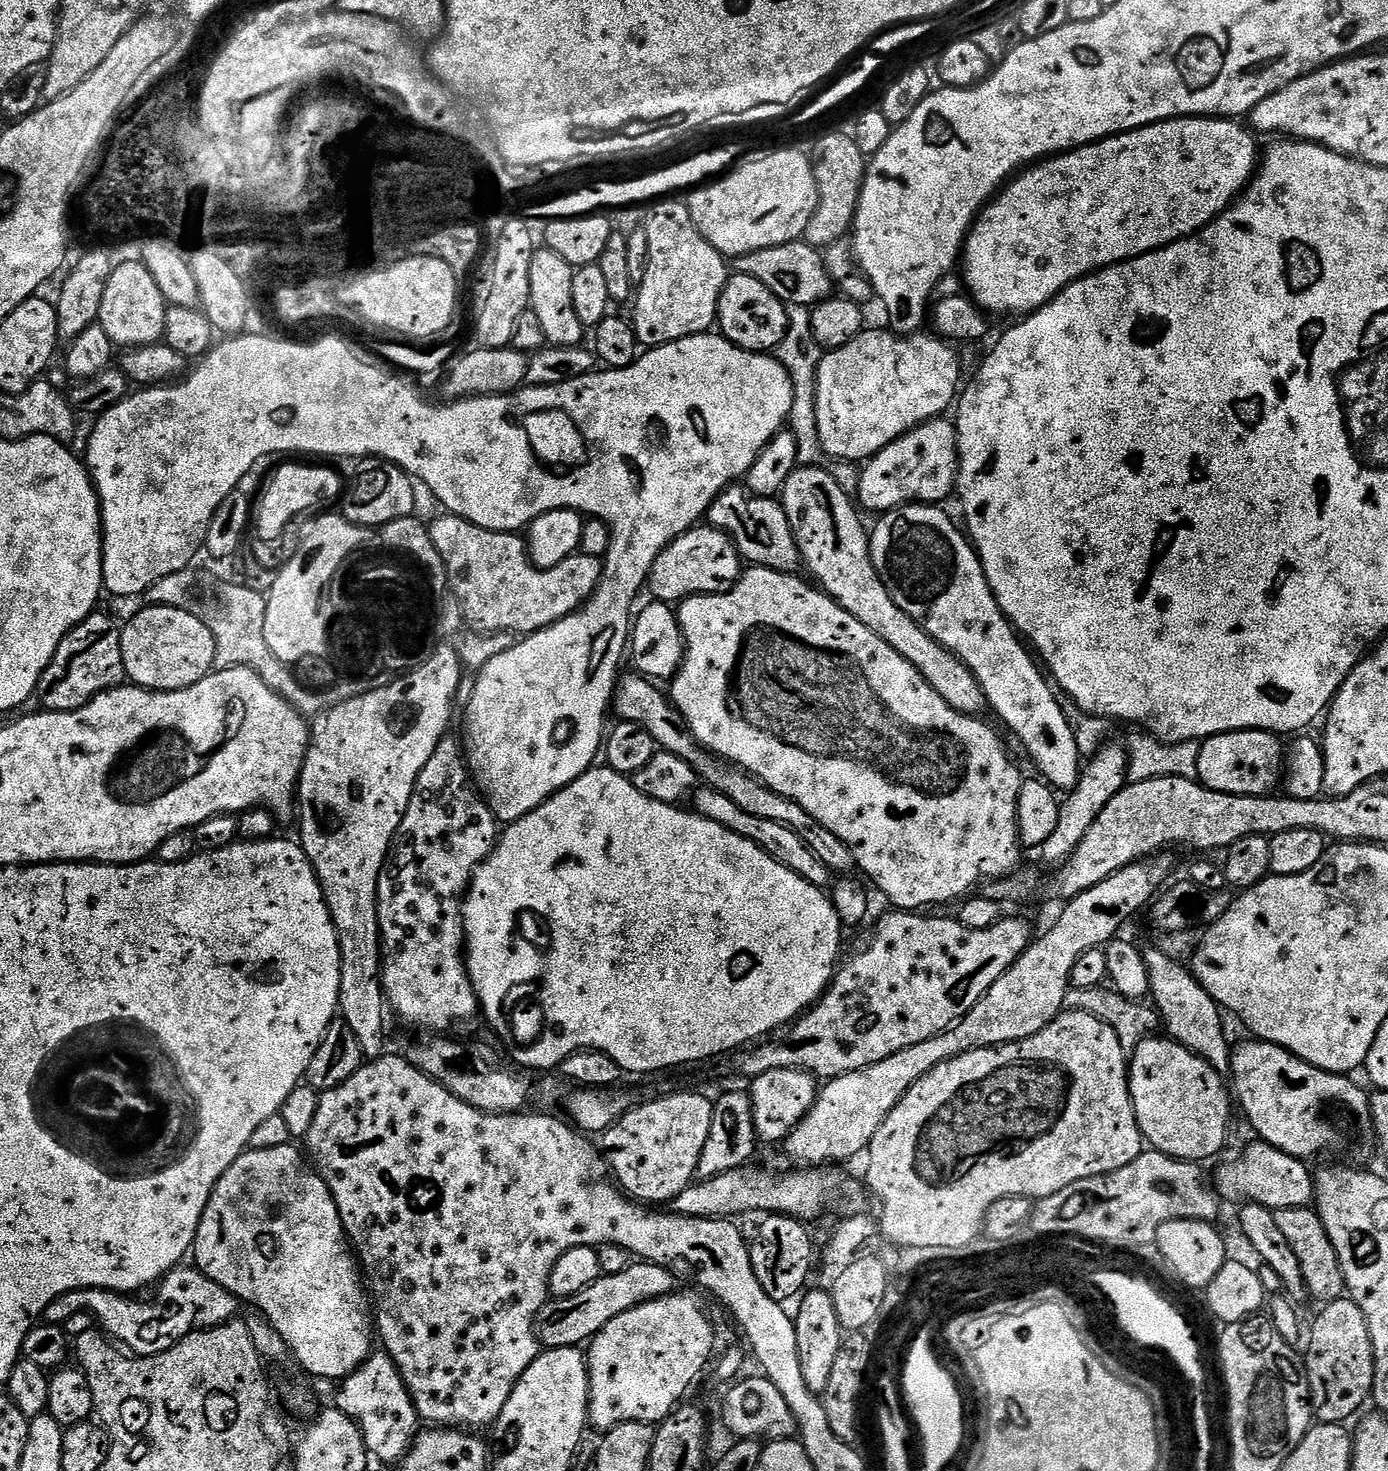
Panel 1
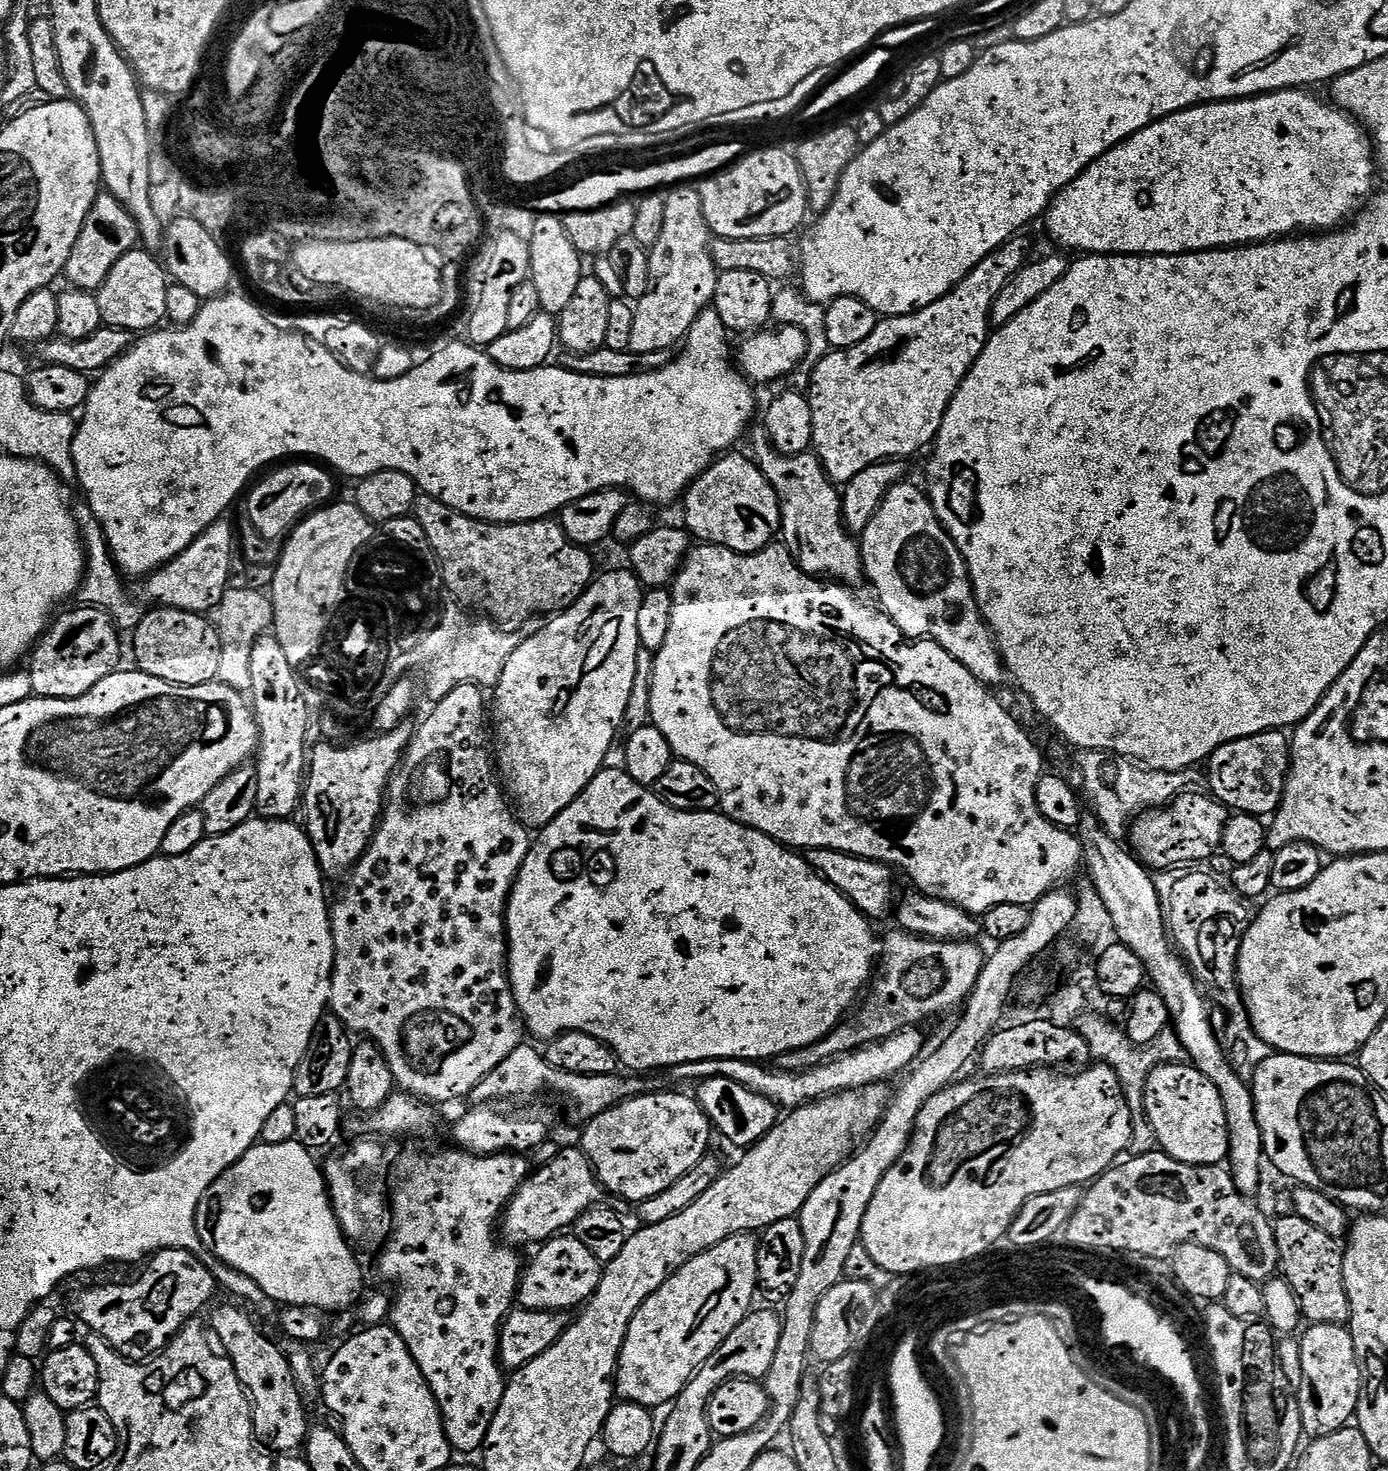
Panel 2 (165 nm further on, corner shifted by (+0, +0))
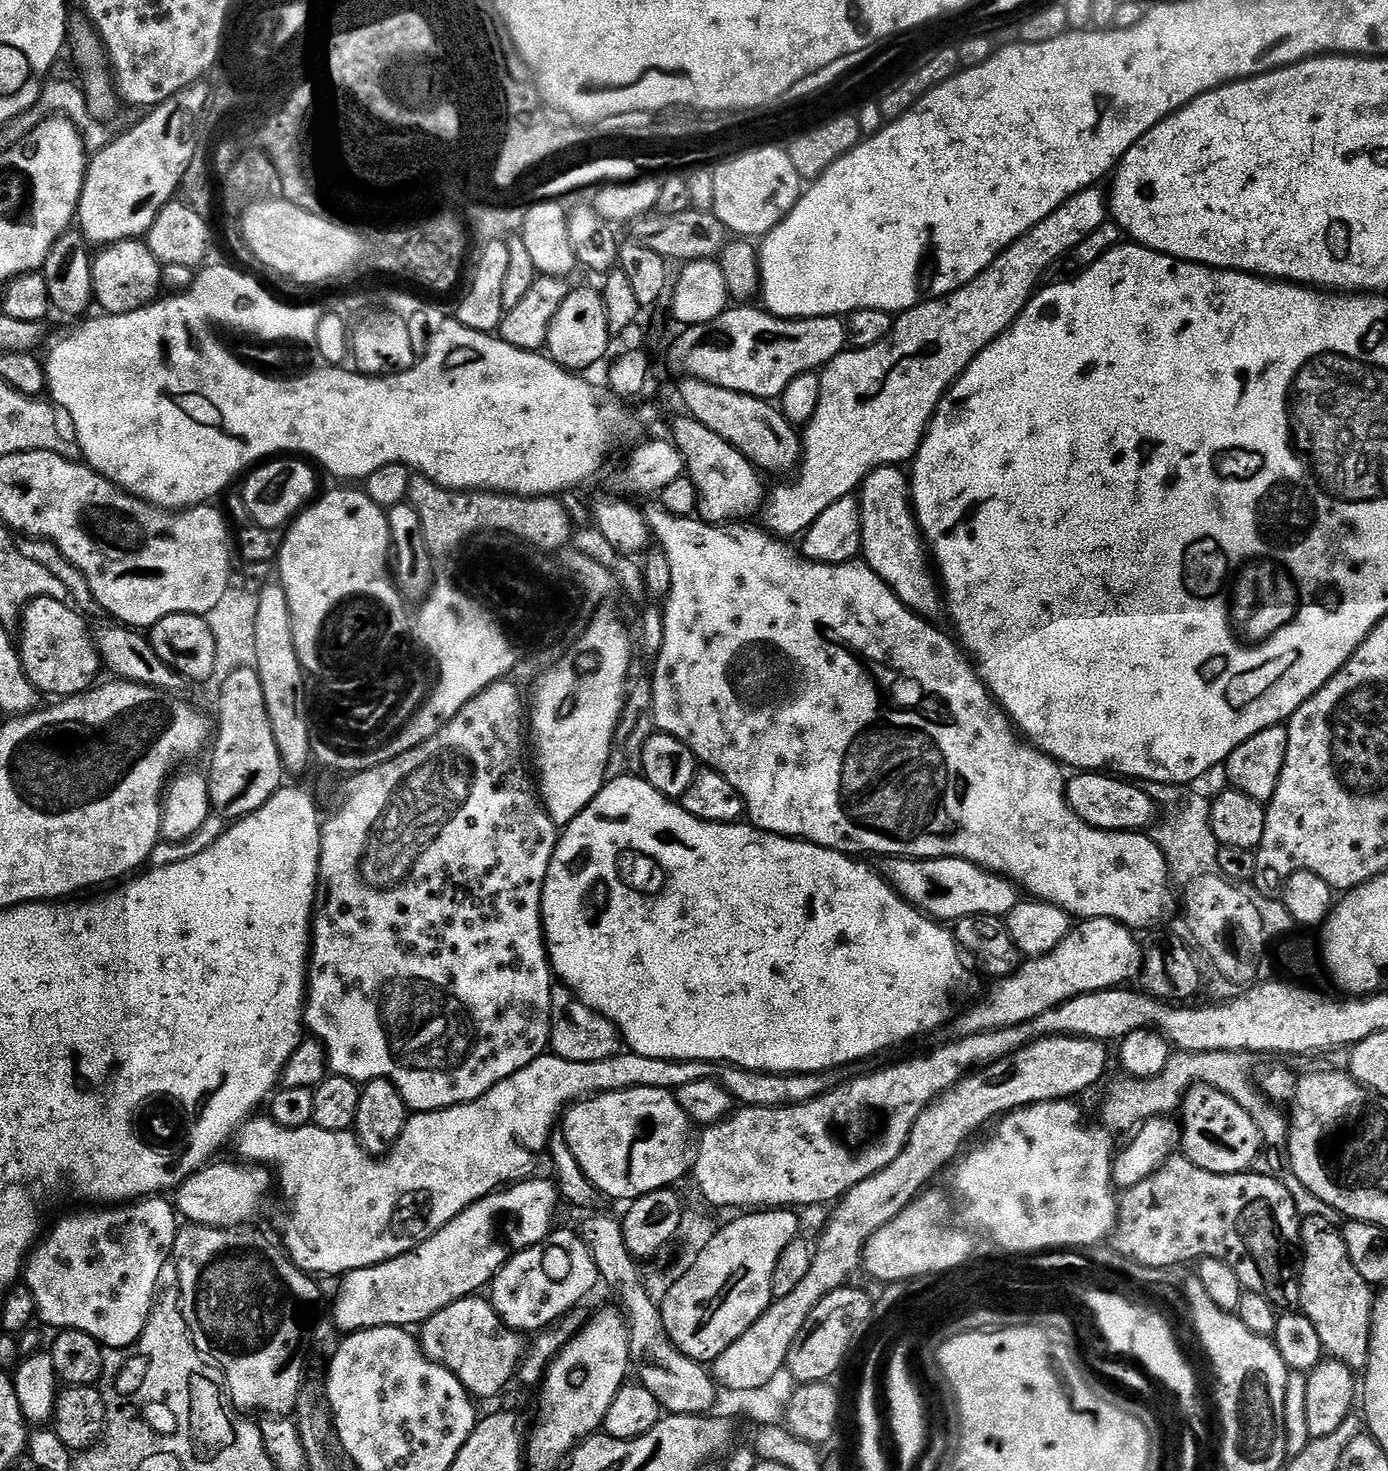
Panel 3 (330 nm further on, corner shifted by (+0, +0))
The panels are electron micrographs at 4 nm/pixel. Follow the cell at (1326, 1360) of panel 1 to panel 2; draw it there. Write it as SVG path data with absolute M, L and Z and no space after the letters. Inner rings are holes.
M1314 1324L1305 1327L1304 1336L1299 1337L1300 1348L1301 1348L1301 1362L1302 1362L1302 1382L1299 1391L1303 1393L1300 1396L1300 1417L1302 1418L1302 1426L1304 1427L1303 1435L1308 1438L1315 1438L1318 1436L1329 1436L1334 1434L1339 1428L1347 1428L1353 1423L1354 1417L1356 1415L1356 1407L1360 1401L1360 1393L1362 1391L1362 1369L1360 1367L1360 1360L1356 1356L1356 1351L1354 1350L1354 1338L1352 1337L1351 1331L1343 1324Z

